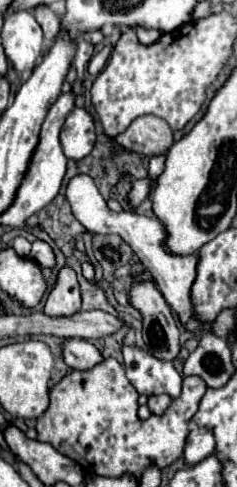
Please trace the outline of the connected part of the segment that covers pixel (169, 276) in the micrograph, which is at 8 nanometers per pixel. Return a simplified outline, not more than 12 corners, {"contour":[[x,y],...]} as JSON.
{"contour":[[93,179],[65,191],[77,221],[117,233],[189,331],[205,327],[189,291],[197,255],[169,255],[159,219],[107,207]]}

